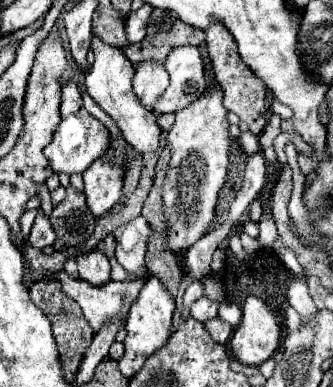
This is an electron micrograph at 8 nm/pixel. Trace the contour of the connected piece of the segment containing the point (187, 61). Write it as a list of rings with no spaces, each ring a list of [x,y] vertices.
[[[184,46],[174,48],[166,58],[166,70],[170,74],[168,90],[156,100],[154,112],[178,112],[198,100],[206,90],[204,66],[198,48]]]

